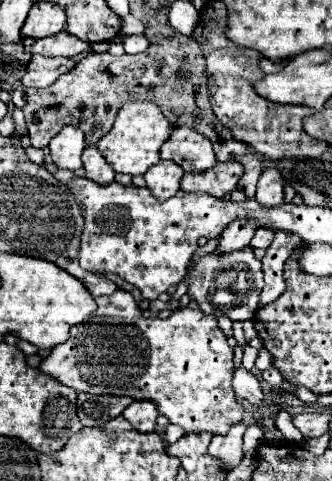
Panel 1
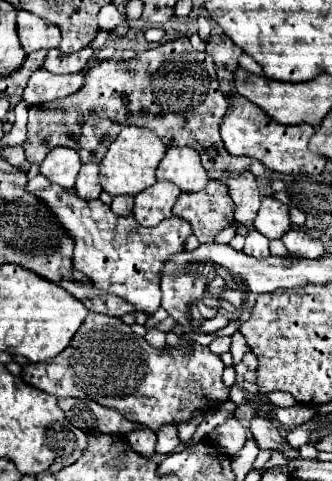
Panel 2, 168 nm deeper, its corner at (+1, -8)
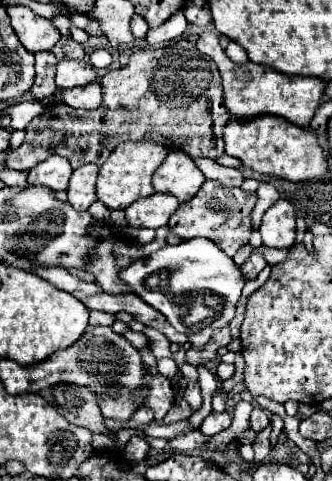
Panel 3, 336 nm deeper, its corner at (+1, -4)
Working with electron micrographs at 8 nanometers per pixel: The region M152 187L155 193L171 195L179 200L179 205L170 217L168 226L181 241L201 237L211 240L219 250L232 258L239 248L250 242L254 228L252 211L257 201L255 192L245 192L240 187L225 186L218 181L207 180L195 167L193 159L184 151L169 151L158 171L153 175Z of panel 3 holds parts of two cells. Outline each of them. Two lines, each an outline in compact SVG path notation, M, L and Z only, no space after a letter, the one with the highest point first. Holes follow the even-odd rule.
M169 151L158 171L153 175L152 187L155 193L171 195L179 203L188 202L207 180L195 167L193 159L184 151Z
M205 180L198 193L185 203L179 203L176 212L170 217L168 226L181 241L201 237L211 240L219 250L232 258L239 248L250 242L254 228L252 211L257 201L255 192L245 192L240 187L225 186L218 181Z

